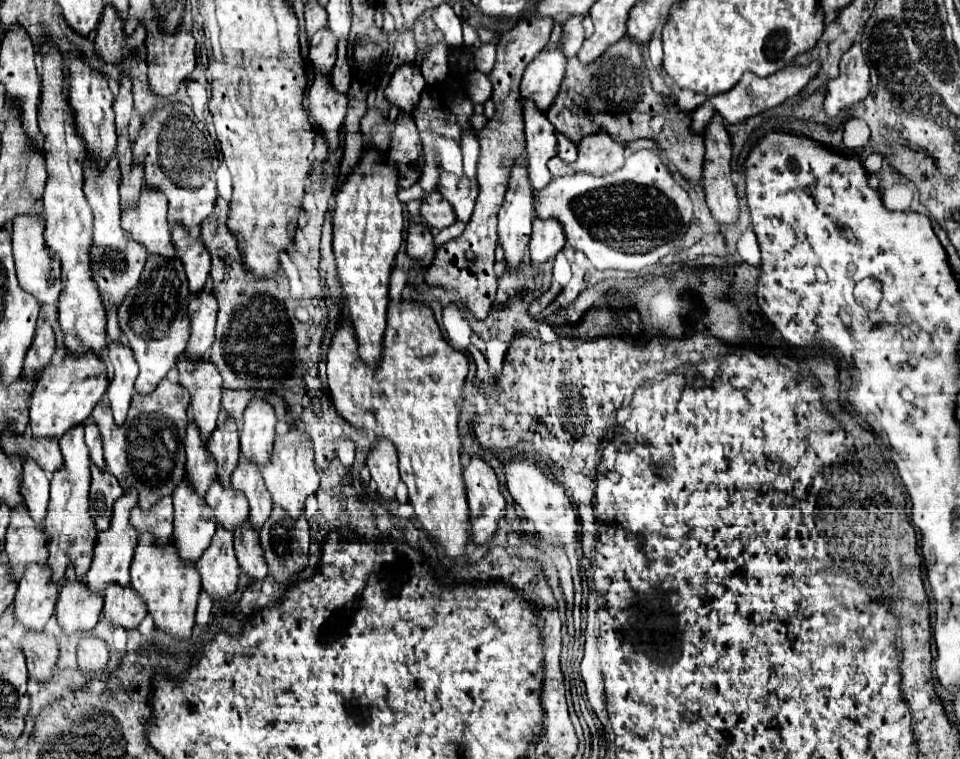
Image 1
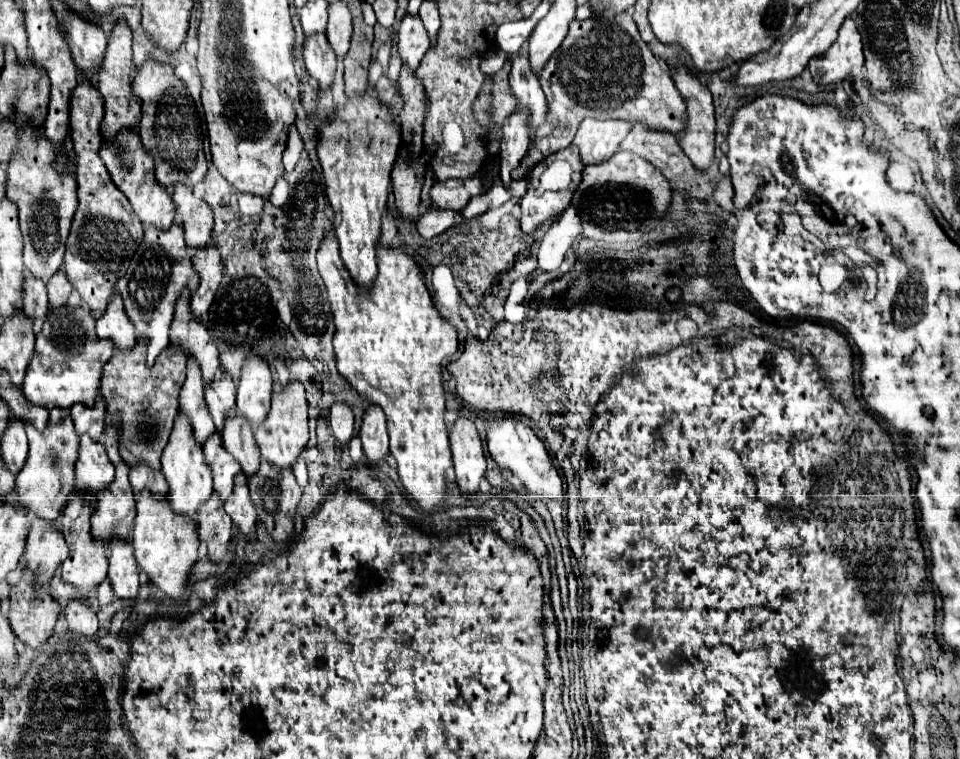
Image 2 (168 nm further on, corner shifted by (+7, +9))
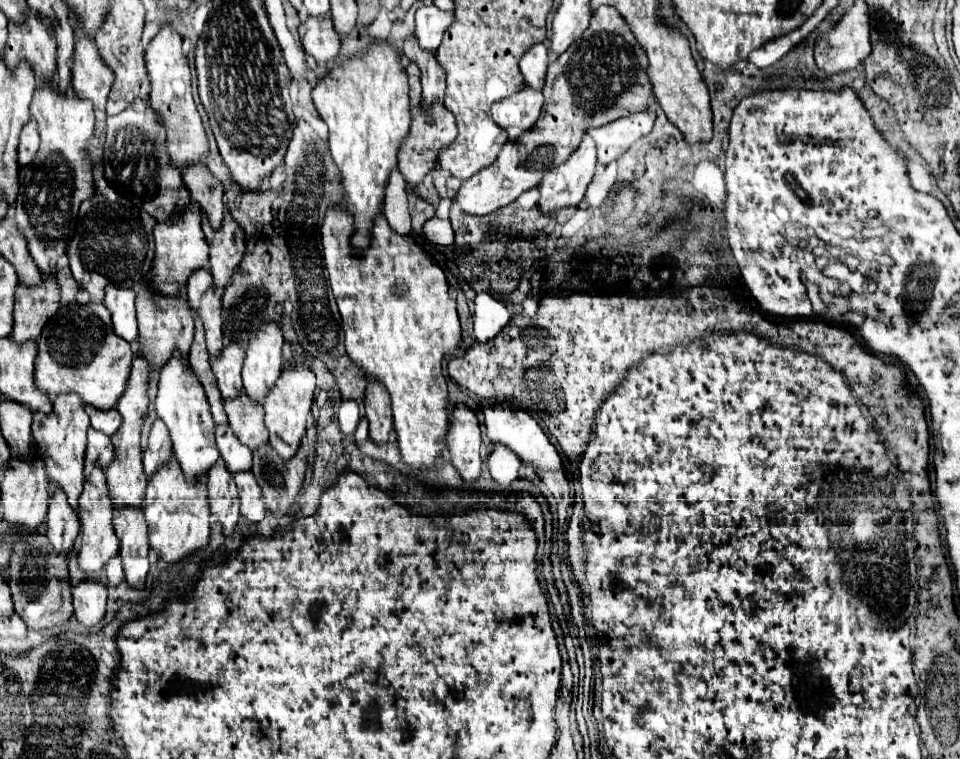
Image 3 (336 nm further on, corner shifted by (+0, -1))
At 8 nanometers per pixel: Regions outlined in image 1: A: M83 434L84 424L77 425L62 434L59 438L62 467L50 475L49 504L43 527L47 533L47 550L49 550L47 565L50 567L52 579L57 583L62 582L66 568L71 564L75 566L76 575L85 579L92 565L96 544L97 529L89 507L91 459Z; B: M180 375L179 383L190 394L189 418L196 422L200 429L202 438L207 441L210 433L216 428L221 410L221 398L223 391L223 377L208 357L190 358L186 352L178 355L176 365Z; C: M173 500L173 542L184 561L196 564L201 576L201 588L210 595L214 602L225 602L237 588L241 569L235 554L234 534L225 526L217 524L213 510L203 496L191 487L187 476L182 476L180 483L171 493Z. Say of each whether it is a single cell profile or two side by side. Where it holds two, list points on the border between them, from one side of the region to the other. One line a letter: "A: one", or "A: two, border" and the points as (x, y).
A: one
B: one
C: two, border (217, 524), (208, 546), (197, 558), (196, 564)

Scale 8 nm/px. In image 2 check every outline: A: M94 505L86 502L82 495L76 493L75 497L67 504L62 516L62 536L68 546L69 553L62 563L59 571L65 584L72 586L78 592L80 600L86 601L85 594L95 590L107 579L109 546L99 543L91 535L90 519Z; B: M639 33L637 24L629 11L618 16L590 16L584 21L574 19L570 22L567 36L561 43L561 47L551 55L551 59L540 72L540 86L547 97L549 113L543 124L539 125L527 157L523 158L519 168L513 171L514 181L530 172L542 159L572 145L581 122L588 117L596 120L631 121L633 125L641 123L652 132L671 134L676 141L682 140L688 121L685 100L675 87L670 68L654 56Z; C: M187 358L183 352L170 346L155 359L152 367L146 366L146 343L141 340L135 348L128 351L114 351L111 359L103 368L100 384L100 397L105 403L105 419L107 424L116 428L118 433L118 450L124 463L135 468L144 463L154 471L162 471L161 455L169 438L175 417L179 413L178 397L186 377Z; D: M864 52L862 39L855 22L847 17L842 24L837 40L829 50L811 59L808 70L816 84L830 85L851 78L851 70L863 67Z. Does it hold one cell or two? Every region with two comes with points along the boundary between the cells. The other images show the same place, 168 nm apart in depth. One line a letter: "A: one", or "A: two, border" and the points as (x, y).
A: one
B: one
C: one
D: one

